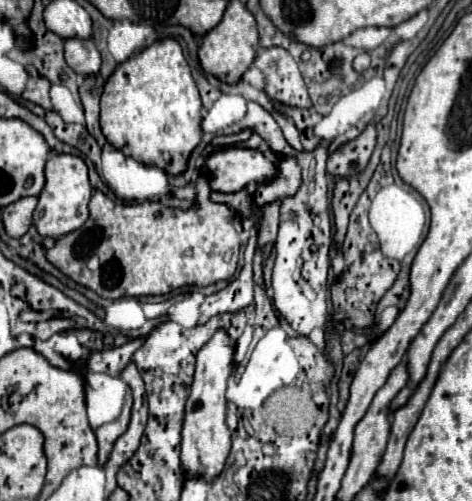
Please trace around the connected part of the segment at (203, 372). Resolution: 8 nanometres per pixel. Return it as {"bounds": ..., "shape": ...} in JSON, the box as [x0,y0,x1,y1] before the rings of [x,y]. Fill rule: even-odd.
{"bounds":[181,329,235,479],"shape":[[[225,329],[215,331],[215,335],[201,347],[197,353],[195,379],[189,391],[187,407],[185,407],[185,423],[181,431],[181,467],[187,477],[191,475],[207,475],[207,479],[215,479],[223,467],[231,449],[231,433],[225,425],[225,391],[227,379],[233,371],[233,353],[235,341],[229,337]]]}

